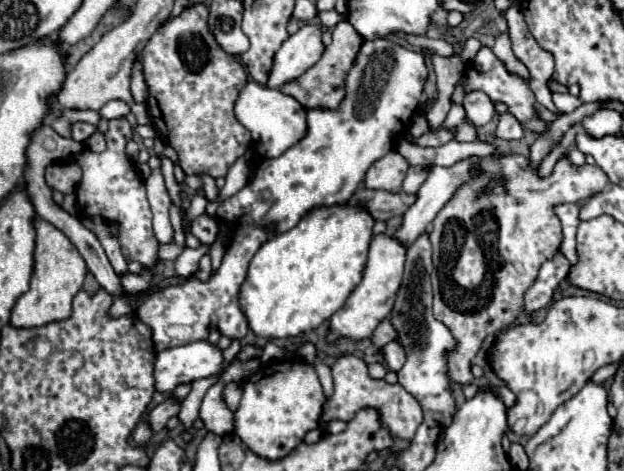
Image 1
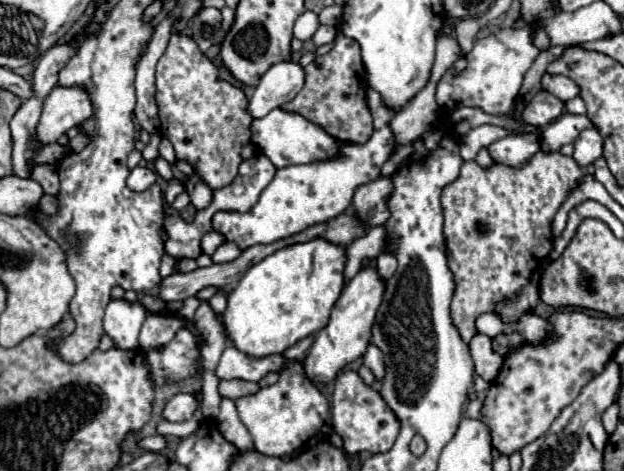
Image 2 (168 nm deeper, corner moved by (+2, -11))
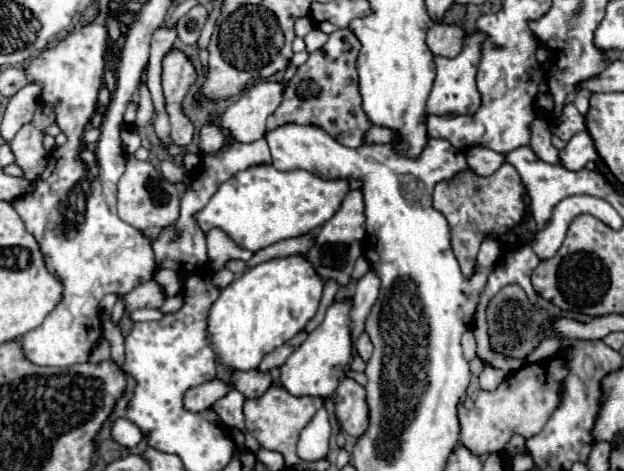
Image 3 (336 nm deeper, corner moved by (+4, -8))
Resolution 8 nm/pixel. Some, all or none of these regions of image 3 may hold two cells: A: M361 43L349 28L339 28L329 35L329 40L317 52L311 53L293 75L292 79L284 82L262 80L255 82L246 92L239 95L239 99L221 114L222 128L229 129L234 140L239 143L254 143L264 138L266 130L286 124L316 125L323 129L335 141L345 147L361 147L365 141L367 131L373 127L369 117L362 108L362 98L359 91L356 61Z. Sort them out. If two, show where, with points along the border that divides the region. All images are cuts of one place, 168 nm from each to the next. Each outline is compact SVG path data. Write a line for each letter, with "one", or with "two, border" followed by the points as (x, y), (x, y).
A: two, border (286, 82), (282, 91), (282, 100), (265, 121), (266, 129)

